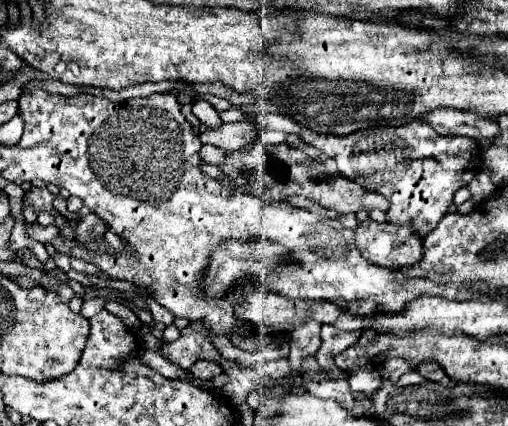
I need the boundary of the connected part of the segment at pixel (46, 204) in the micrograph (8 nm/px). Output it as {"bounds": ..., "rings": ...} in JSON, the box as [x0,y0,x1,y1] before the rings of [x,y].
{"bounds":[22,187,60,215],"rings":[[[32,187],[30,191],[24,193],[22,203],[24,203],[24,207],[32,207],[34,211],[48,211],[52,215],[60,215],[58,209],[54,207],[54,195],[48,189]]]}

